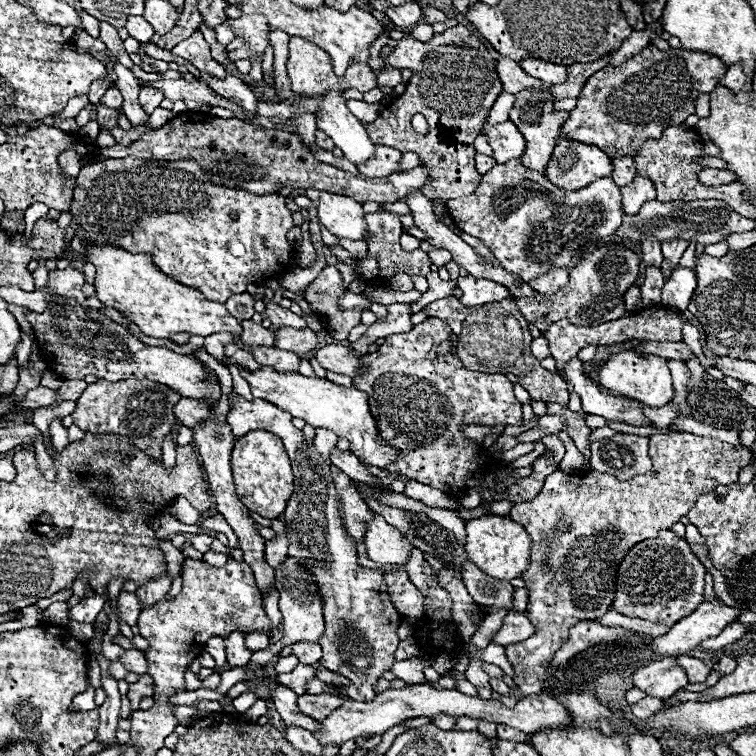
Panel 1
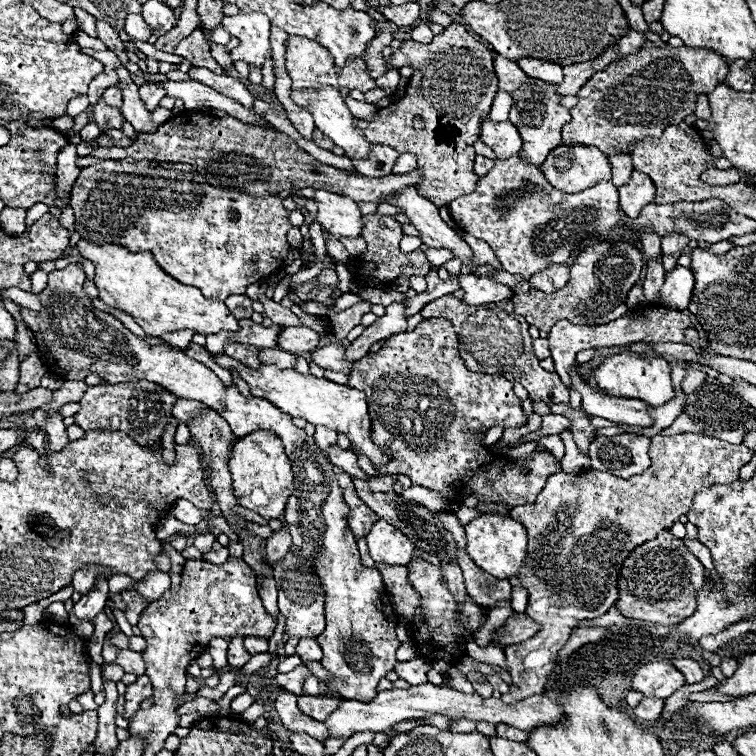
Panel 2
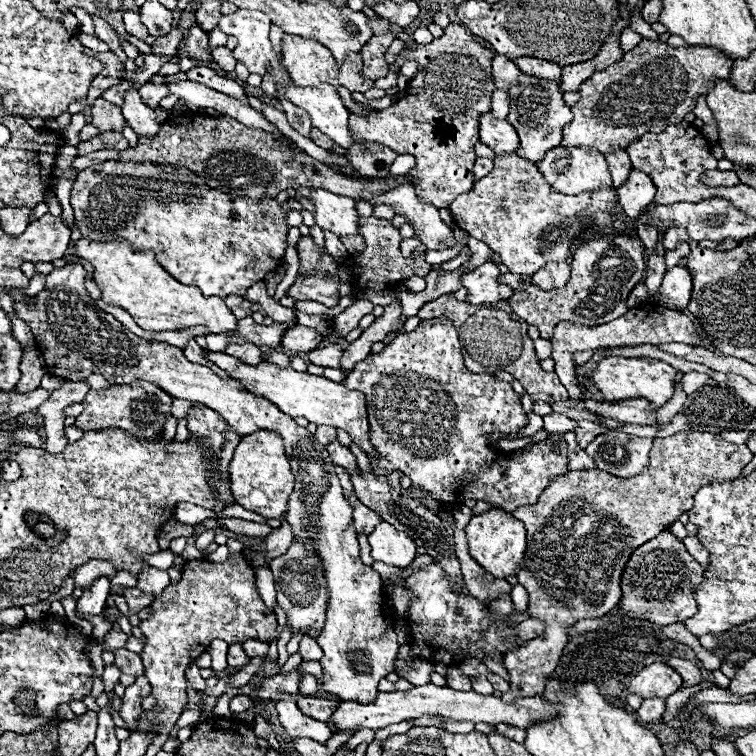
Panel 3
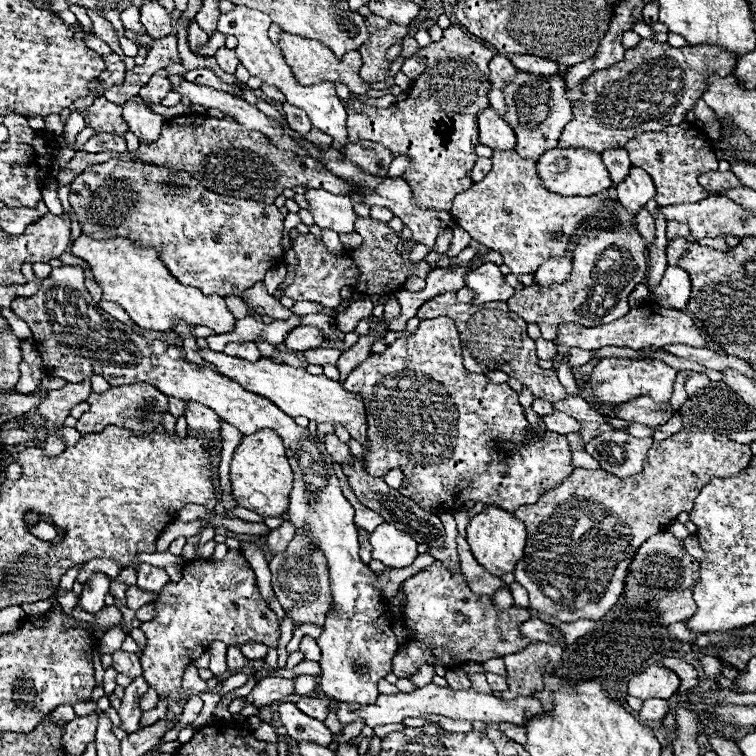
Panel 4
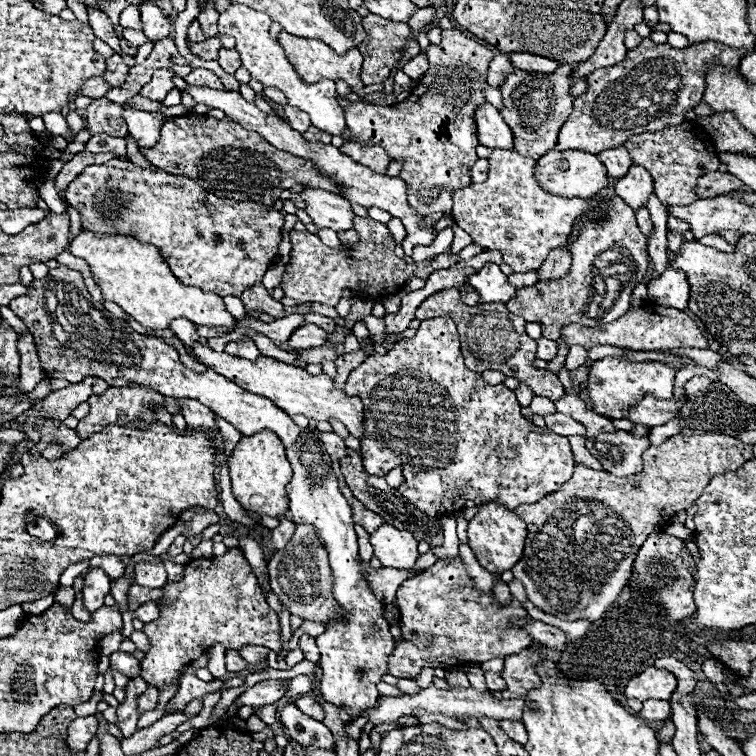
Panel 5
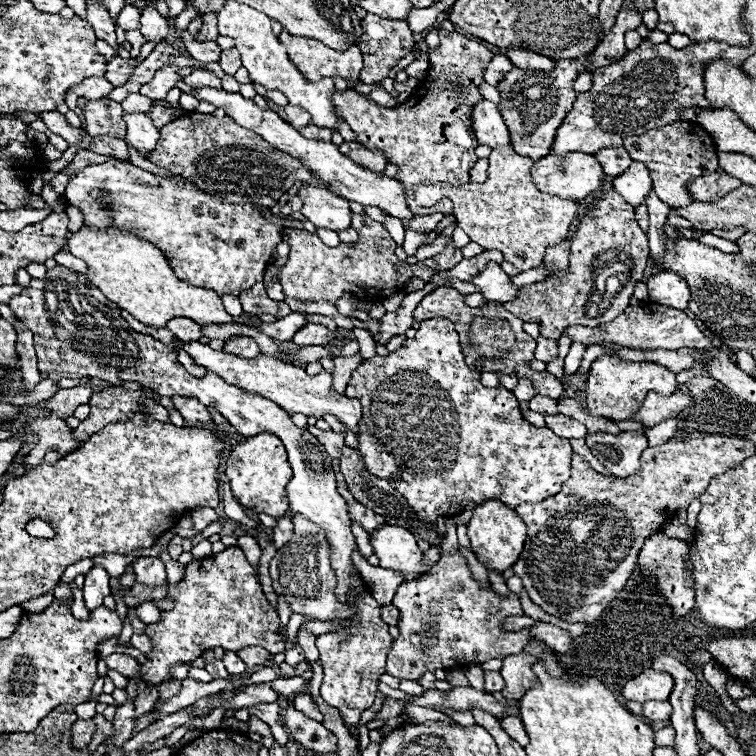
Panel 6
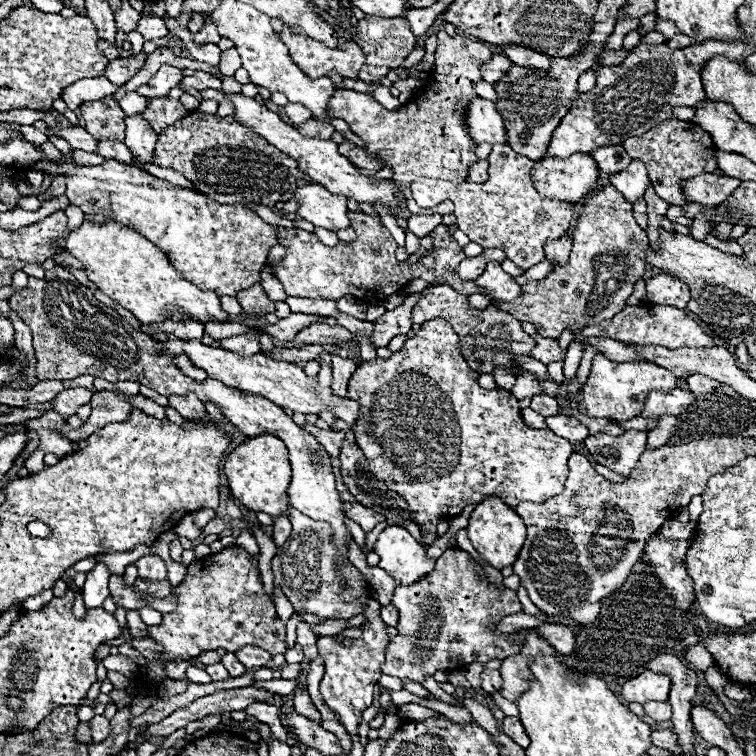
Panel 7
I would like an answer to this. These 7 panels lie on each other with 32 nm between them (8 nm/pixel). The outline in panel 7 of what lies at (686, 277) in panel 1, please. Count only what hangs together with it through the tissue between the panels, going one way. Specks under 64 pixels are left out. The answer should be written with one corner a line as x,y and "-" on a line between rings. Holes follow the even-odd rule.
658,274
654,278
648,278
646,292
652,304
674,306
680,310
684,310
690,300
690,290
680,280
672,278
670,274

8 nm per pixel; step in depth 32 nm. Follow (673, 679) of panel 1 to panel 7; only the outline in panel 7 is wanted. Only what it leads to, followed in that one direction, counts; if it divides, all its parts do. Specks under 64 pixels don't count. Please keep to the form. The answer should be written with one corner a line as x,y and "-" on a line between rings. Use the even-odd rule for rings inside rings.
646,670
638,678
628,680
622,686
620,696
622,696
622,700
626,704
632,704
632,702
646,704
650,700
666,702
668,700
668,692
670,692
670,678

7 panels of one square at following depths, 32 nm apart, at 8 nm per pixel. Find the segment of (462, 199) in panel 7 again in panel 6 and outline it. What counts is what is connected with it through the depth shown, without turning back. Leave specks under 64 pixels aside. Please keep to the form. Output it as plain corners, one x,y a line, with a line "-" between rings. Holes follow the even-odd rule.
494,148
488,160
490,168
484,184
468,182
452,186
446,182
422,182
414,186
414,198
418,206
432,206
444,196
450,198
454,202
456,226
462,228
472,242
478,242
486,250
502,250
504,260
512,262
520,272
526,272
542,264
546,246
558,244
568,236
572,222
588,204
542,194
530,176
534,160
516,154
512,148

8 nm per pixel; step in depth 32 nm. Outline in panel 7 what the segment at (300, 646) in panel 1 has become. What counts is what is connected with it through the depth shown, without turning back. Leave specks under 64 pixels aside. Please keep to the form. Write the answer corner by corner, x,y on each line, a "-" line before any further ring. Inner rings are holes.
302,622
302,624
296,628
296,636
298,636
298,644
304,648
304,654
306,654
310,660
316,658
316,654
318,654
318,650
316,650
316,640
318,640
318,636
310,630
310,626

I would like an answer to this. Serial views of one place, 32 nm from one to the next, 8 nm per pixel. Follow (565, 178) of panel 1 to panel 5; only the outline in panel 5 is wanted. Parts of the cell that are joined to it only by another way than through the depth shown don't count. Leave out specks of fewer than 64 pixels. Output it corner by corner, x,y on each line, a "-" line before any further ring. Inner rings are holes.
550,150
540,160
536,160
534,176
540,188
544,188
546,192
552,192
556,196
568,196
568,198
576,198
576,196
588,198
608,186
608,174
604,164
598,160
596,154
588,154
582,150
570,150
570,152

